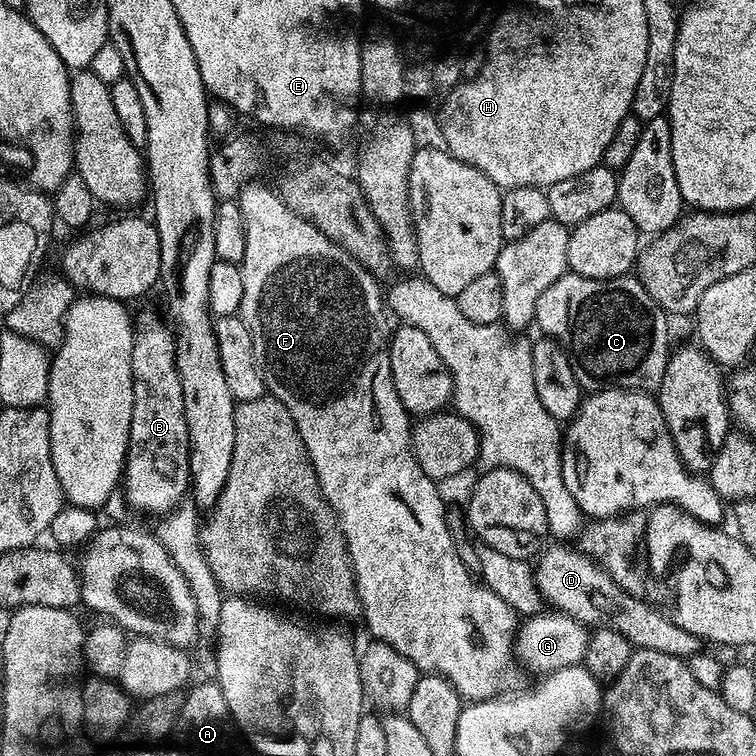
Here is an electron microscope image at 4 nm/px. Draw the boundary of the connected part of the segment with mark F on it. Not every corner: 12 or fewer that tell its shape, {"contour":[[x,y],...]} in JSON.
{"contour":[[263,182],[239,317],[362,621],[465,701],[518,617],[462,564],[371,276]]}

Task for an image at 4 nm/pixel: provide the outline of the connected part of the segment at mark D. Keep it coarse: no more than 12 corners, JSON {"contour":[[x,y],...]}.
{"contour":[[568,542],[534,564],[540,595],[633,649],[689,658],[700,637]]}

